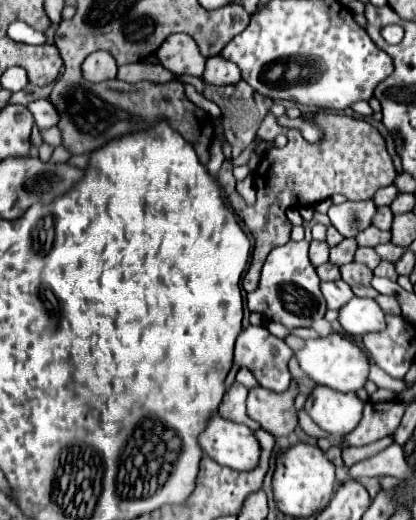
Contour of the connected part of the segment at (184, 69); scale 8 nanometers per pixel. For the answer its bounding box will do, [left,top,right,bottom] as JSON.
[156,35,206,77]

